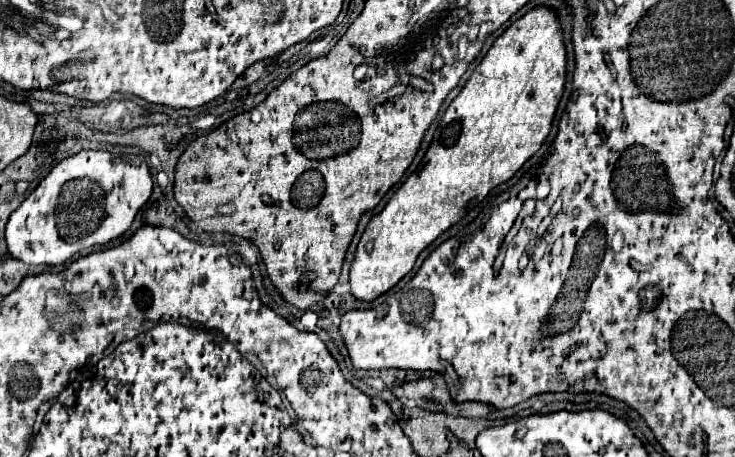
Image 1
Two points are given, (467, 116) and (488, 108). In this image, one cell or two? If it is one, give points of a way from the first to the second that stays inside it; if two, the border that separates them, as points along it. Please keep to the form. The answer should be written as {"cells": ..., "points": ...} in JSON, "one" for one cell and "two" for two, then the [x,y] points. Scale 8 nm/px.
{"cells":"one","points":[[477,109]]}

